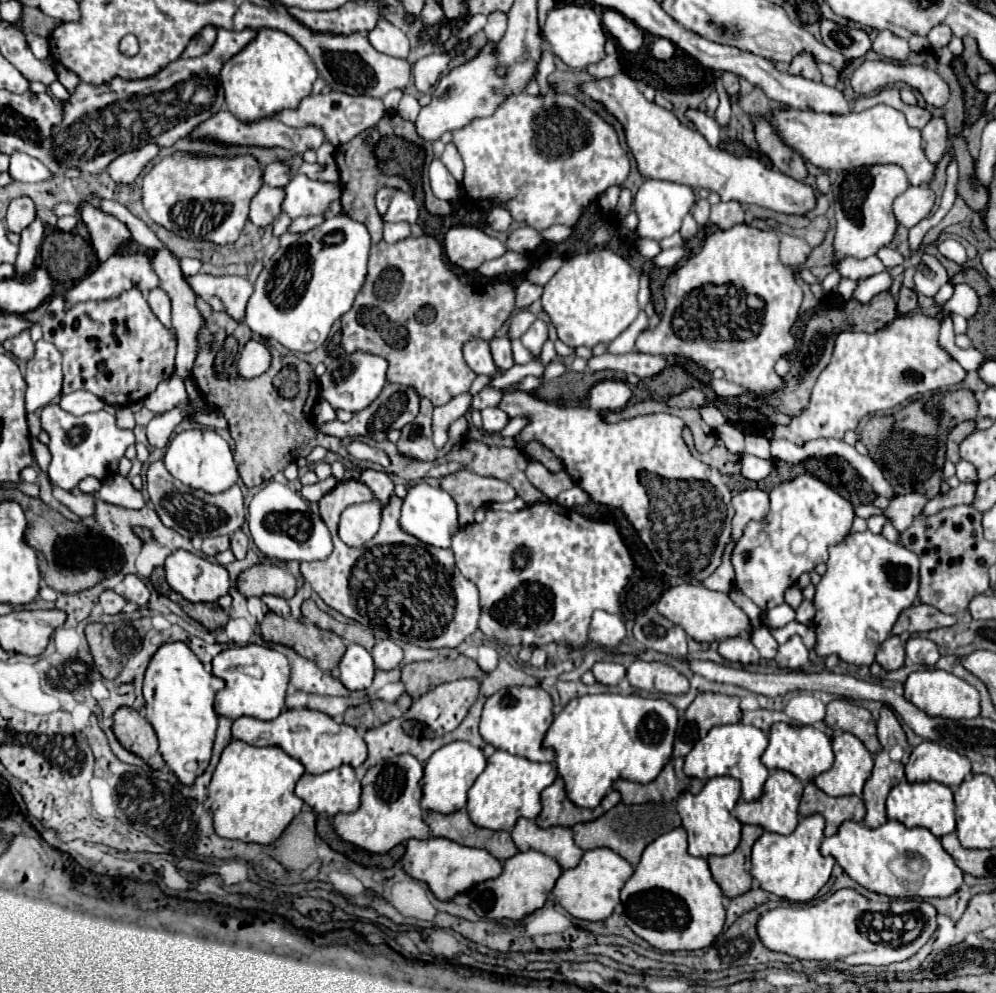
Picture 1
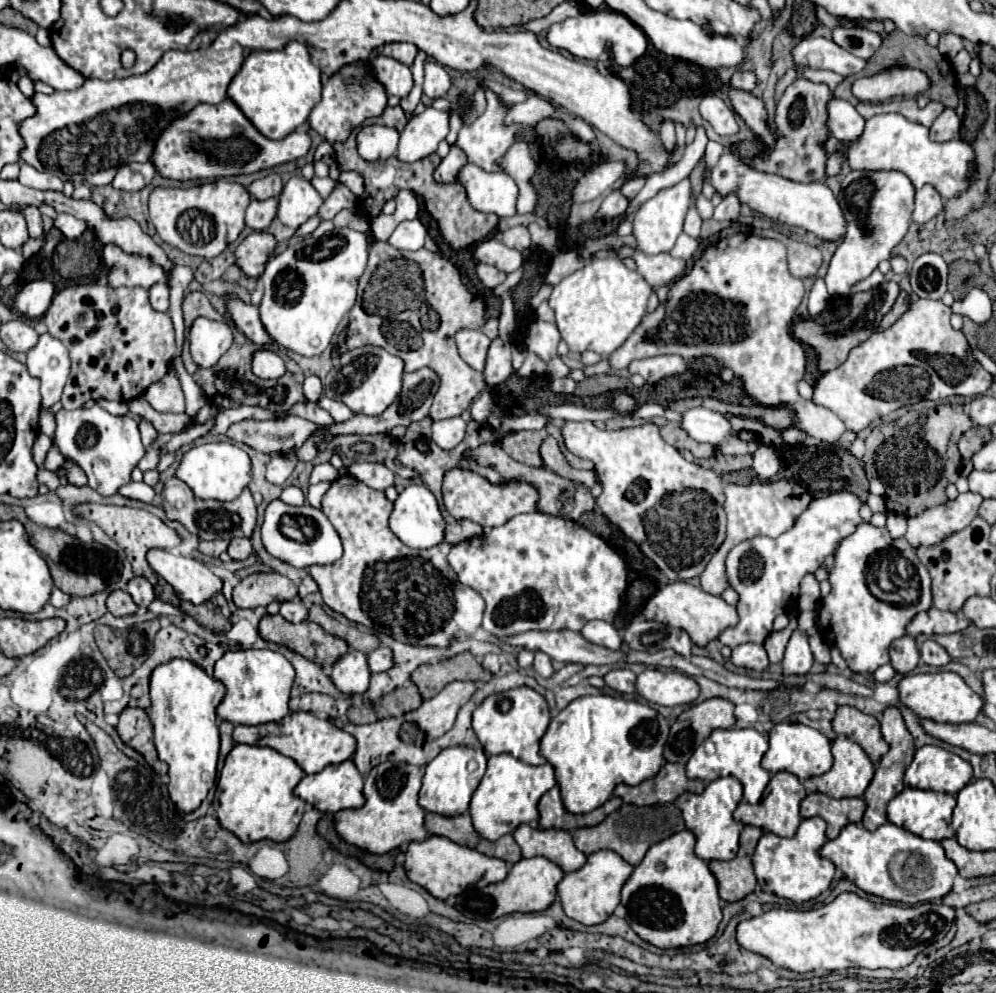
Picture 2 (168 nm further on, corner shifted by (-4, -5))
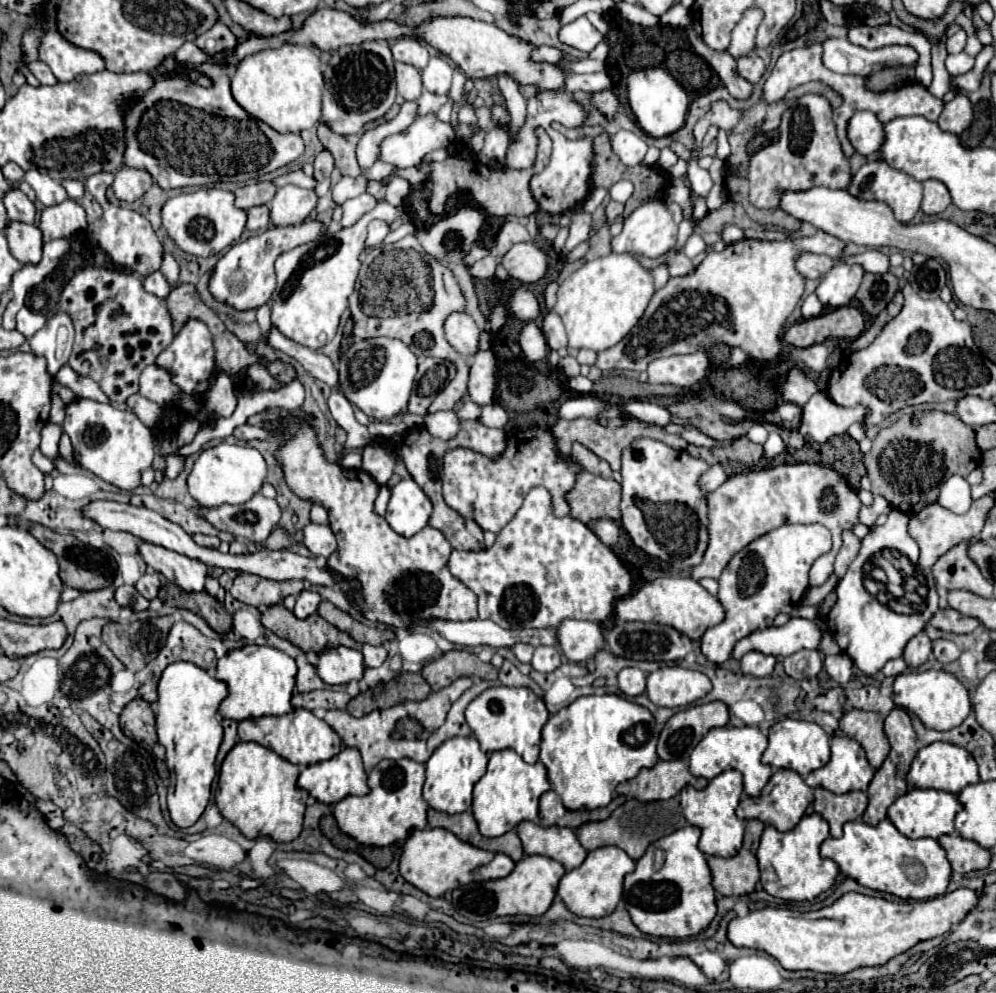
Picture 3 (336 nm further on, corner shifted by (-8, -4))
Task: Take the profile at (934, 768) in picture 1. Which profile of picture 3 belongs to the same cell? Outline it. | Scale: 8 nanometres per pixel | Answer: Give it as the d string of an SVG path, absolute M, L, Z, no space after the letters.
M932 743L932 745L922 747L912 763L912 769L908 771L908 783L912 787L942 789L952 795L958 795L966 785L972 785L978 781L980 777L978 777L978 765L974 757L966 749L952 745L952 743Z

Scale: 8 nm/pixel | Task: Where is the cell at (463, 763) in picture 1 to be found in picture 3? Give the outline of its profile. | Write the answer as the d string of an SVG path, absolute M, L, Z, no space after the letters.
M454 737L444 741L426 763L426 783L422 795L426 803L444 813L462 813L472 805L472 789L476 781L486 773L488 755L480 749L474 737Z

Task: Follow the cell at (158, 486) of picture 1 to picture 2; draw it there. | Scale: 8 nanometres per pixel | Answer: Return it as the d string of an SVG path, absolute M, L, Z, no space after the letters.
M176 476L166 480L164 482L164 492L162 492L162 498L164 498L164 510L166 510L166 516L170 520L178 520L186 526L188 532L192 534L198 534L202 540L216 540L216 538L222 538L222 540L232 540L236 536L244 536L244 538L250 538L254 528L256 528L256 518L258 518L258 510L256 510L256 504L254 504L254 498L250 494L250 490L246 488L240 498L232 500L232 502L216 502L216 500L200 500L192 494L192 490L182 482L178 480Z

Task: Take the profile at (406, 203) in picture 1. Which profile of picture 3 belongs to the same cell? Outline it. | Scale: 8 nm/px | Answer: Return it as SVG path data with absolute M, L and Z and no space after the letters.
M370 221L368 225L368 239L366 245L376 245L382 241L382 237L386 237L390 231L390 225L384 221Z

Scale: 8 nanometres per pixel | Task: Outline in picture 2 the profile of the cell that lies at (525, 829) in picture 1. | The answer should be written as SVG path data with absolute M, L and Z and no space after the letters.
M520 824L514 830L514 838L522 848L522 858L544 856L550 862L558 864L566 874L586 864L586 856L574 846L572 836L566 830L544 830L532 828L530 824Z

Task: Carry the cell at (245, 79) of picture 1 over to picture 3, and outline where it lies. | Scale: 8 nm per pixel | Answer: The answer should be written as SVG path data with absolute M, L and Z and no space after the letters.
M286 45L242 59L232 77L232 95L242 109L278 133L300 133L320 119L320 91L324 87L320 57L312 47Z

